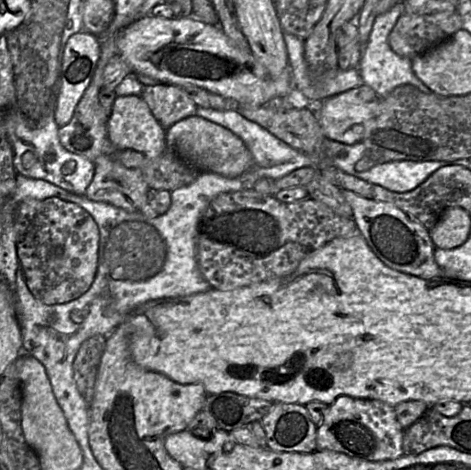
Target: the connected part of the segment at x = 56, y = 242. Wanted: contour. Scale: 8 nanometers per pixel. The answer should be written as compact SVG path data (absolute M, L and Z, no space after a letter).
M16 188L11 200L15 204L19 267L31 293L47 305L64 304L82 296L91 287L98 268L99 229L93 217L79 205L56 197L18 200Z

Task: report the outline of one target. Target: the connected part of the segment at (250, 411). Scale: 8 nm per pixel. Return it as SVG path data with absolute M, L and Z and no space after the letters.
M223 392L208 394L202 410L215 420L218 429L230 433L254 421L260 421L273 404L268 400Z

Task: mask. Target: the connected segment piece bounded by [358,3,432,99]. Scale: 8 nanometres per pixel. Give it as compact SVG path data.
M399 3L387 12L376 16L358 66L364 84L371 87L380 99L389 95L395 88L406 84L415 86L424 93L432 92L413 72L412 60L396 54L389 45L389 34L403 13L403 6Z

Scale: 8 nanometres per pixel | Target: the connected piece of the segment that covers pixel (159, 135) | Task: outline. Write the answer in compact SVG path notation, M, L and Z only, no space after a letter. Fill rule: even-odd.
M140 95L118 96L114 100L107 124L107 136L116 151L132 149L149 159L157 158L167 149L165 131Z

